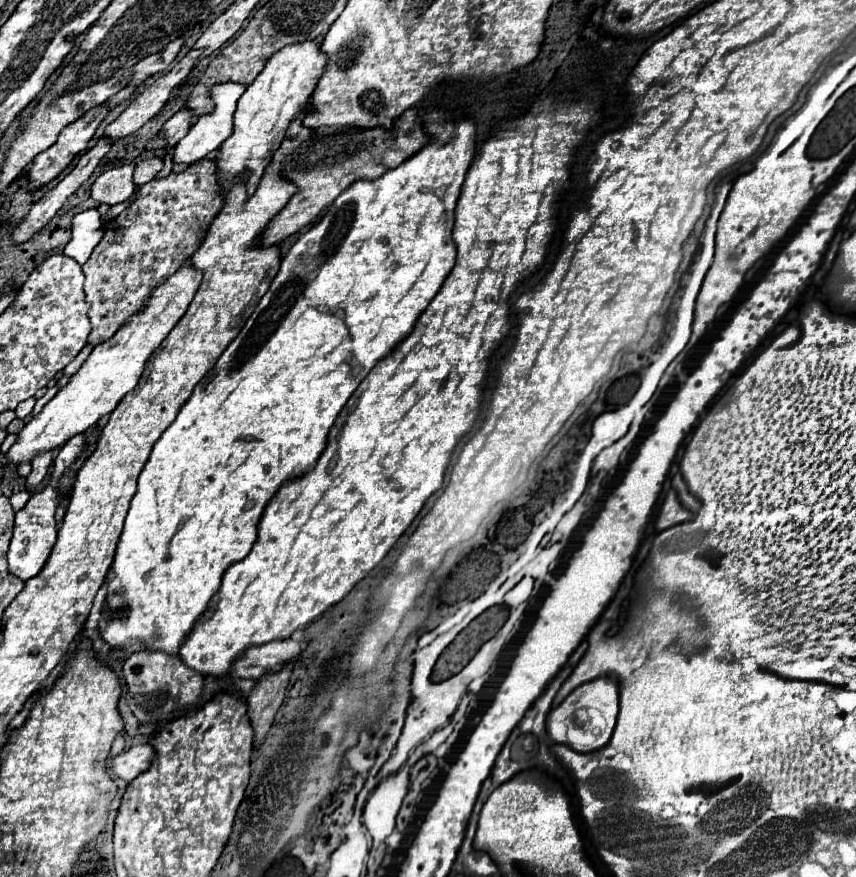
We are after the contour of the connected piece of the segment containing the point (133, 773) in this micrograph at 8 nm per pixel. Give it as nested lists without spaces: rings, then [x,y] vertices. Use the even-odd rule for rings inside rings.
[[[150,743],[134,745],[128,751],[120,753],[118,757],[114,757],[112,771],[114,771],[114,775],[118,775],[120,779],[130,783],[140,773],[148,771],[148,767],[152,765],[154,759],[156,759],[156,751],[154,751],[154,747],[150,747]]]

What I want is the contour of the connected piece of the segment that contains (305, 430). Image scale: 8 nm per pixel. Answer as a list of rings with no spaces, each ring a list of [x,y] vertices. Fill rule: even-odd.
[[[430,109],[430,113],[424,117],[424,129],[432,137],[430,145],[422,147],[414,157],[410,157],[410,161],[404,161],[402,165],[398,165],[398,169],[392,169],[390,173],[384,173],[382,177],[378,177],[374,181],[356,181],[354,185],[350,185],[350,189],[346,189],[346,193],[342,193],[342,197],[338,197],[334,201],[334,205],[330,205],[326,215],[314,227],[310,227],[304,235],[300,235],[300,239],[292,245],[292,249],[282,259],[282,267],[280,267],[278,275],[270,283],[270,289],[260,299],[260,303],[256,305],[254,313],[250,315],[250,319],[246,321],[246,325],[242,327],[238,337],[226,347],[226,351],[220,355],[216,365],[194,387],[194,393],[184,403],[184,407],[180,409],[174,423],[156,441],[156,445],[150,453],[150,459],[138,477],[138,491],[130,503],[124,531],[118,541],[116,557],[112,563],[114,579],[108,585],[108,597],[106,597],[110,611],[128,607],[128,617],[126,619],[114,617],[110,621],[108,621],[108,617],[102,617],[98,623],[102,639],[112,649],[124,649],[128,643],[136,641],[136,643],[146,645],[144,651],[162,651],[162,653],[178,655],[182,643],[194,629],[194,623],[206,611],[212,595],[220,589],[220,579],[222,579],[224,571],[230,565],[234,565],[236,561],[242,561],[250,553],[250,549],[256,541],[256,525],[264,513],[264,507],[270,503],[270,499],[280,491],[280,487],[286,481],[298,479],[314,469],[318,457],[326,449],[328,433],[334,427],[334,423],[336,423],[342,407],[350,399],[350,395],[356,391],[360,381],[372,371],[372,367],[380,359],[390,355],[392,349],[398,345],[398,341],[408,337],[408,333],[416,325],[416,319],[428,307],[428,303],[434,299],[434,295],[438,293],[446,275],[454,267],[454,261],[456,261],[456,245],[452,241],[454,207],[456,207],[456,201],[460,195],[460,187],[466,179],[466,171],[472,163],[476,127],[472,121],[468,121],[456,113],[452,119],[446,119],[444,111]]]

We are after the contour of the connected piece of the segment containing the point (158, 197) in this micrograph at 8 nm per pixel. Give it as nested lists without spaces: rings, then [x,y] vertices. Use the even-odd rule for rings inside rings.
[[[214,159],[192,163],[182,173],[152,179],[136,189],[134,201],[104,225],[104,237],[82,265],[84,293],[90,305],[90,345],[108,341],[132,315],[144,309],[152,291],[174,275],[200,247],[210,221],[222,207],[222,185]]]

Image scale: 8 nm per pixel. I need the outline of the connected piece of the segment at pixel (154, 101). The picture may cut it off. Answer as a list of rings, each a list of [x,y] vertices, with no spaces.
[[[190,49],[186,57],[182,57],[172,71],[168,71],[166,75],[162,75],[160,79],[156,79],[152,85],[148,85],[128,107],[124,113],[120,113],[120,117],[116,121],[112,121],[104,135],[112,137],[114,141],[120,137],[126,137],[134,131],[138,131],[148,119],[152,119],[168,101],[170,93],[174,91],[174,87],[184,81],[188,77],[188,73],[192,71],[192,67],[196,65],[198,57],[204,53],[204,49]]]

